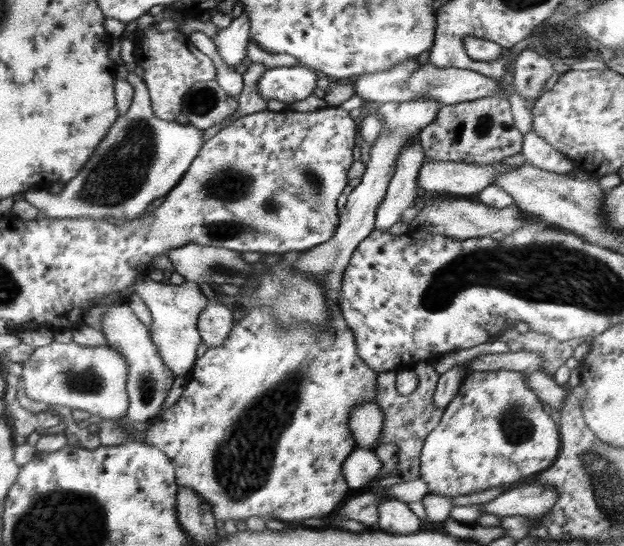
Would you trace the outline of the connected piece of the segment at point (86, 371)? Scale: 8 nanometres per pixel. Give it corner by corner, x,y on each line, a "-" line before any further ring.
54,340
48,345
36,347
22,366
21,385
34,401
49,403
58,409
82,409
108,420
127,415
127,361
122,353
107,345
84,347
74,341
60,343

